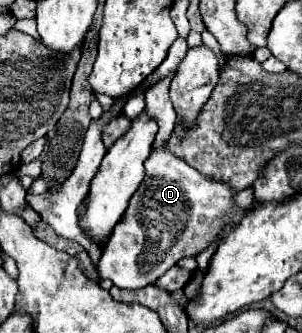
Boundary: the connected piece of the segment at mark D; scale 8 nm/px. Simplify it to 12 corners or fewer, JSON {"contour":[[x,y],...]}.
{"contour":[[172,72],[145,93],[159,130],[145,178],[103,248],[117,288],[203,252],[235,208],[227,184],[165,147]]}

